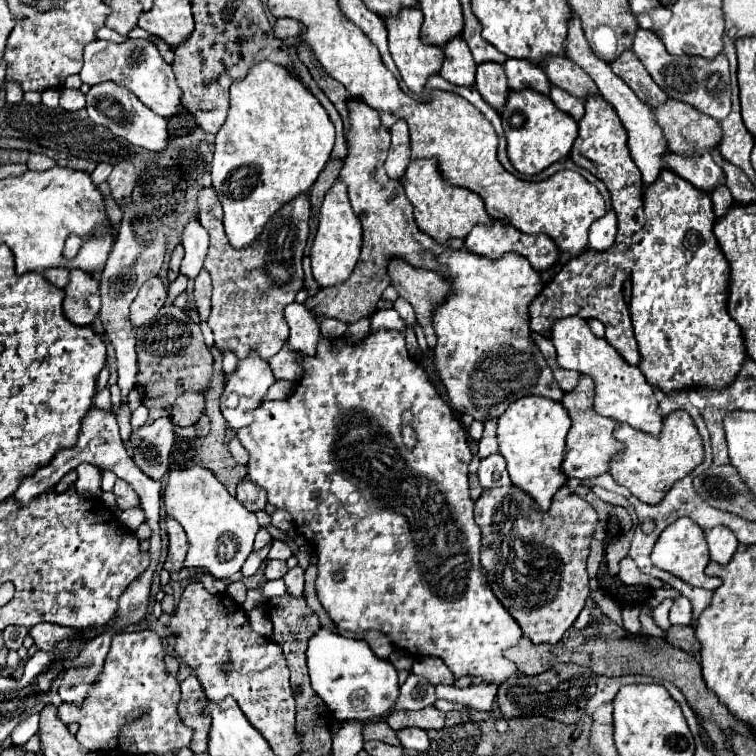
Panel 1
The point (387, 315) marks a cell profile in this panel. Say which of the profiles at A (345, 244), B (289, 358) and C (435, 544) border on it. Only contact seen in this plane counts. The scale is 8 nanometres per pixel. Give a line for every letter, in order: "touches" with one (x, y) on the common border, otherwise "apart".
A: apart
B: apart
C: touches (388, 329)

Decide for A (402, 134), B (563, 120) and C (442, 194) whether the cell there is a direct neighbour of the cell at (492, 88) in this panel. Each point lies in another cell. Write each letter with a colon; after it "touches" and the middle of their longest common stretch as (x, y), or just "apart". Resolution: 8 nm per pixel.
A: apart
B: touches (505, 102)
C: apart

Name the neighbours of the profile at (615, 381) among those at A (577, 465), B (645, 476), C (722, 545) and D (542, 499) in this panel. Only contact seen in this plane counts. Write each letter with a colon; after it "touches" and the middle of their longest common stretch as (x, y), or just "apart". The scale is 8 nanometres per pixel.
A: touches (593, 399)
B: touches (644, 430)
C: apart
D: apart

